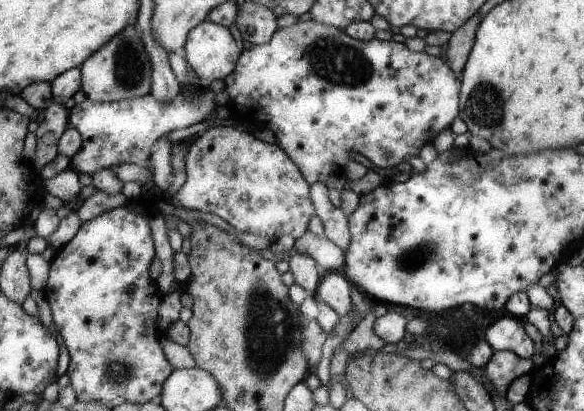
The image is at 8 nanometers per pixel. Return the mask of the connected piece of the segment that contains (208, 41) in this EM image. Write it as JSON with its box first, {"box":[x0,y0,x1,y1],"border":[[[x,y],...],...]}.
{"box":[182,19,242,83],"border":[[[207,19],[189,33],[182,52],[193,73],[205,83],[229,76],[242,55],[229,28]]]}

